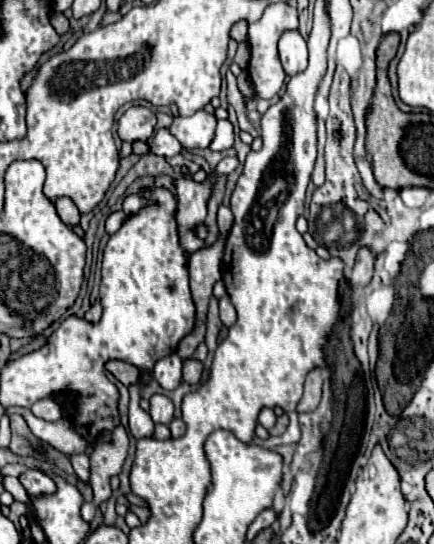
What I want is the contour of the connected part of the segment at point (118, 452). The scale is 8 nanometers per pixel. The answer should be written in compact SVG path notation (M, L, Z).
M118 425L112 431L110 443L102 443L100 447L94 447L94 451L90 453L90 463L92 463L90 485L94 491L94 503L108 501L108 497L112 495L108 481L112 475L120 473L122 463L126 459L126 451L128 451L128 435L126 429Z

